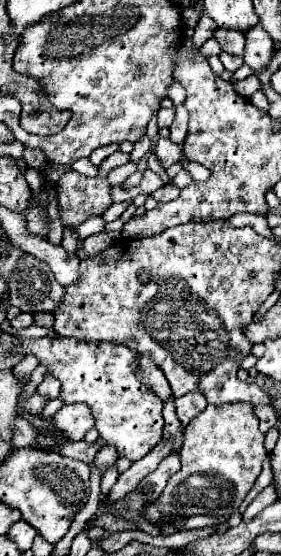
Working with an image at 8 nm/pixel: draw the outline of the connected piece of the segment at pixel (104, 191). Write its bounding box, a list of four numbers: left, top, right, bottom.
[56,152,130,226]

